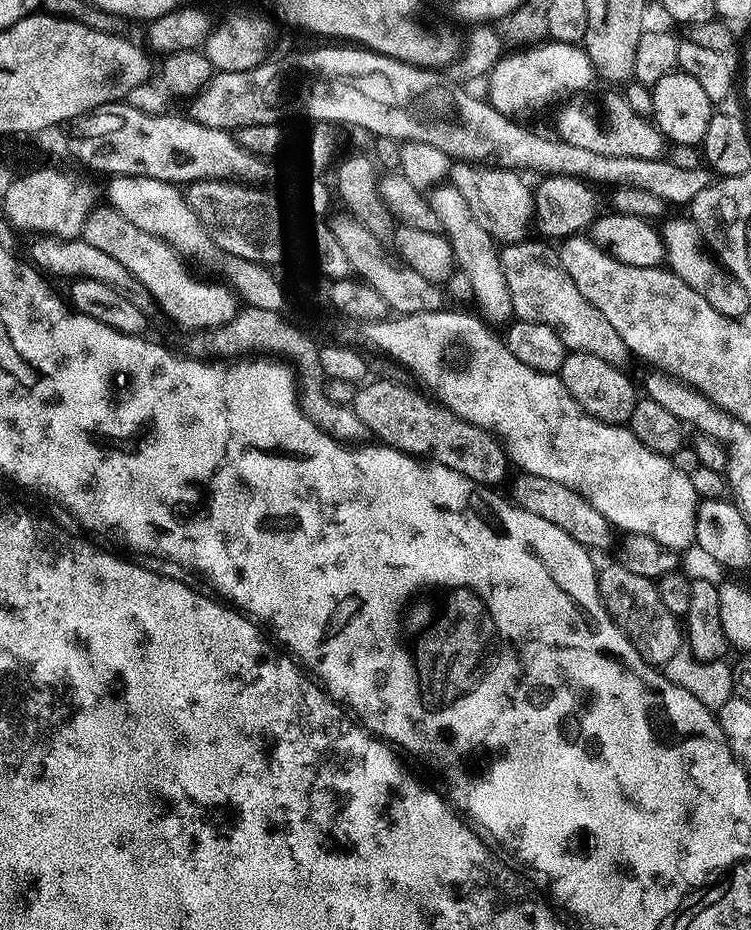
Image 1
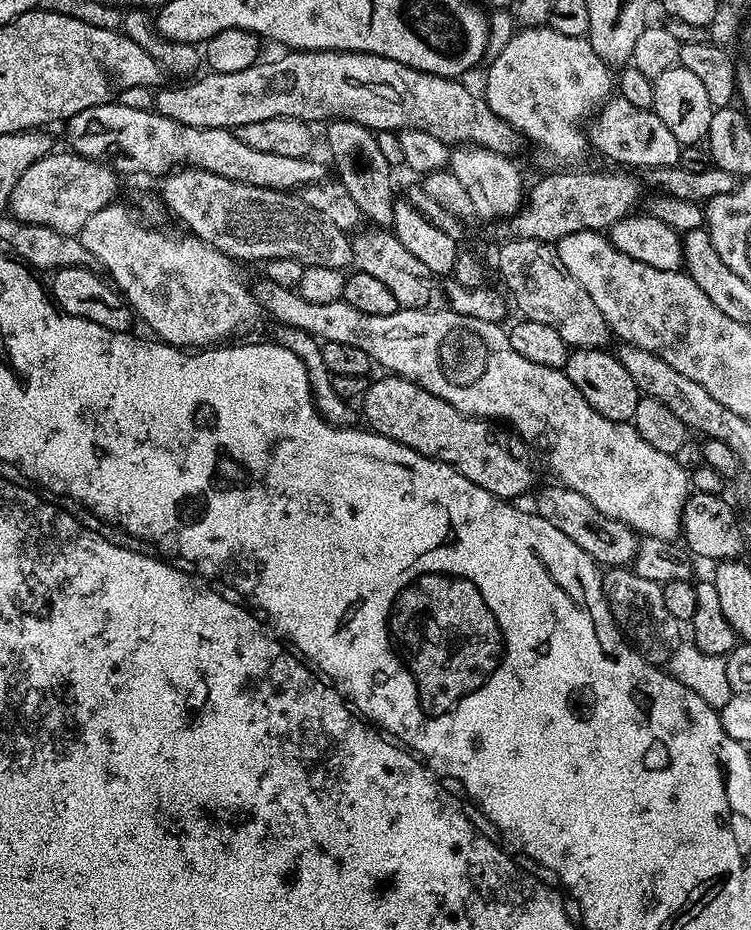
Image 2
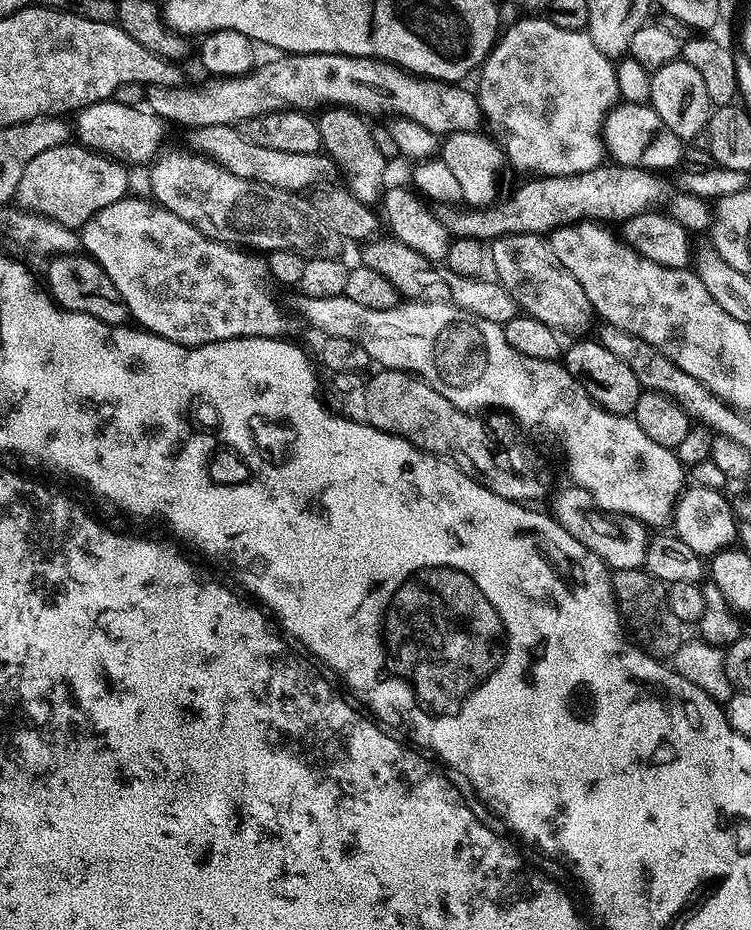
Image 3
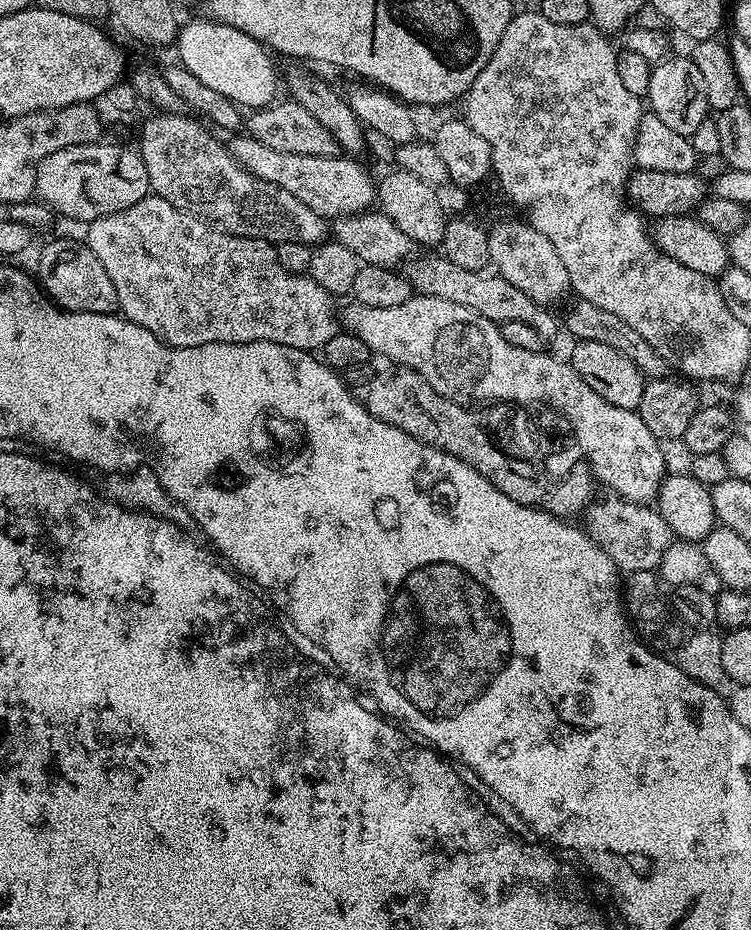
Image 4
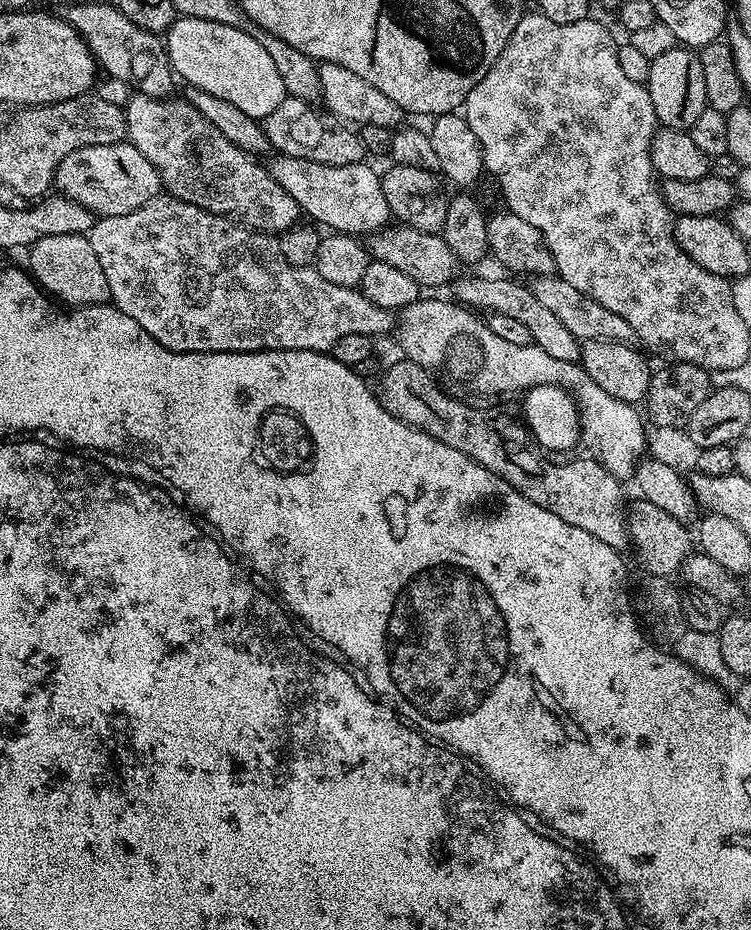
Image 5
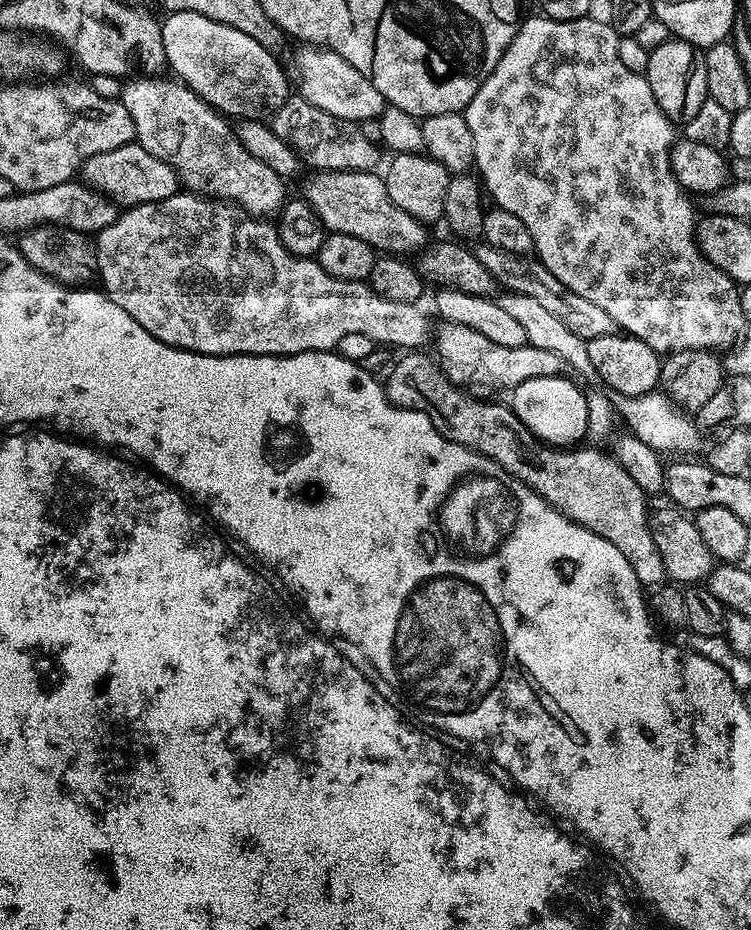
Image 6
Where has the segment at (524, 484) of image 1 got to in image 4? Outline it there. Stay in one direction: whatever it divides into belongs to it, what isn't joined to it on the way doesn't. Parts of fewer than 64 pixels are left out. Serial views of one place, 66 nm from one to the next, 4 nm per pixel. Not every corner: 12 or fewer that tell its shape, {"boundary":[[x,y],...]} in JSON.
{"boundary":[[611,498],[582,527],[621,573],[656,572],[674,537],[648,504]]}

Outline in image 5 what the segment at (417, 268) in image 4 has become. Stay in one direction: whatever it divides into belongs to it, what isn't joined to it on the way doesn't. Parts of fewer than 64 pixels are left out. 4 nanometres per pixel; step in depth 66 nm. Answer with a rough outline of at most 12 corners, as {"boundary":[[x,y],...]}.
{"boundary":[[463,276],[450,288],[480,314],[510,314],[550,358],[579,361],[581,341],[527,283]]}

